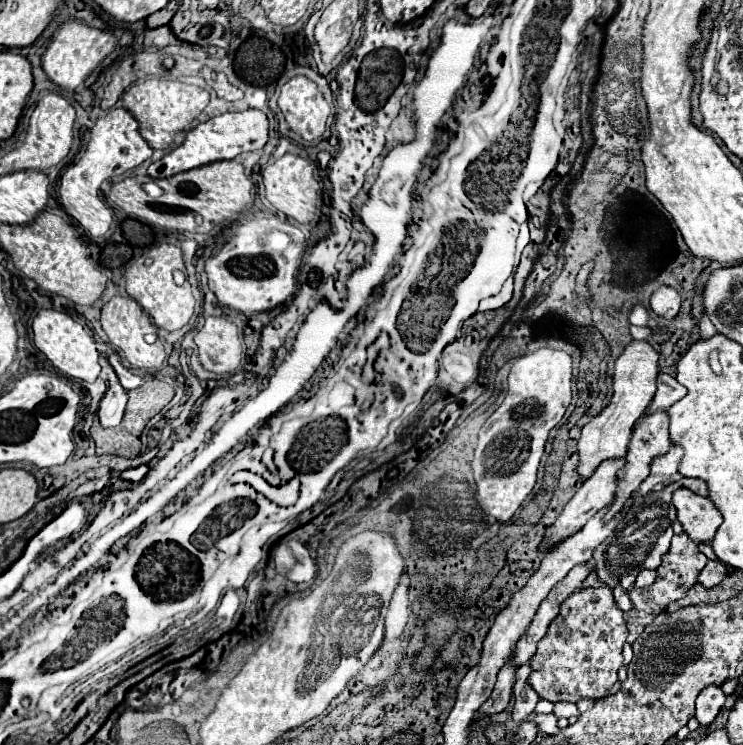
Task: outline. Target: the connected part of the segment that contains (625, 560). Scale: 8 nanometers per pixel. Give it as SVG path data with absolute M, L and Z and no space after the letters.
M682 477L676 483L664 487L662 491L652 491L642 503L636 503L626 519L618 525L618 529L614 531L612 537L608 537L604 543L598 545L598 549L594 551L594 559L596 559L596 573L598 577L610 587L614 589L618 583L624 589L632 589L636 575L642 569L656 569L660 565L660 559L664 557L664 553L668 551L668 541L672 537L672 527L668 523L668 503L672 497L672 491L678 487L688 487L694 493L708 497L708 487L706 481L702 479L694 479L694 477Z

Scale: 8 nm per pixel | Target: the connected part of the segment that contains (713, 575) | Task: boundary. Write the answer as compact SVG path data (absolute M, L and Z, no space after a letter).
M720 559L708 561L706 567L702 569L700 577L698 577L698 583L706 585L706 587L714 587L724 579L724 575L726 575L726 565Z

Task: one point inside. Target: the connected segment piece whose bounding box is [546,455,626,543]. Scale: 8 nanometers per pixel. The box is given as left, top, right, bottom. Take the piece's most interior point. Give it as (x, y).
(596, 492)

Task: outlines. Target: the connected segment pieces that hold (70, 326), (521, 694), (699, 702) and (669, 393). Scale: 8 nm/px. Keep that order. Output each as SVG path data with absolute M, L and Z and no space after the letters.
M40 309L32 321L32 339L34 345L48 357L48 361L66 377L88 381L88 383L96 381L100 373L100 363L98 363L100 355L96 351L96 343L84 331L84 327L78 321L74 321L70 315L56 309Z
M530 663L516 669L516 683L514 683L514 701L516 701L516 705L514 705L514 713L512 713L512 719L516 723L526 721L530 717L530 713L534 711L536 703L540 701L536 691L526 681L530 673L532 673Z
M708 685L696 699L696 719L700 725L710 725L714 717L720 713L726 701L726 693L718 685Z
M660 373L658 375L658 391L654 395L654 399L650 401L646 415L656 413L660 409L668 409L670 405L674 405L676 401L680 401L686 395L686 389L668 373Z

